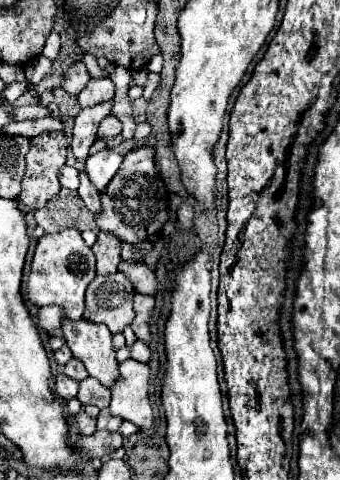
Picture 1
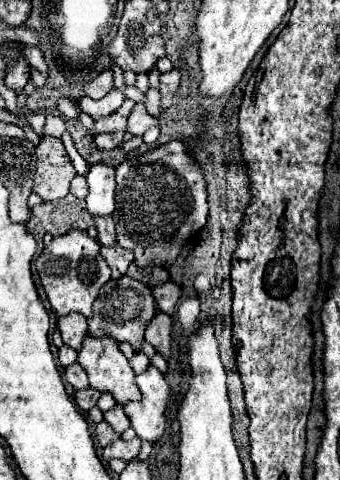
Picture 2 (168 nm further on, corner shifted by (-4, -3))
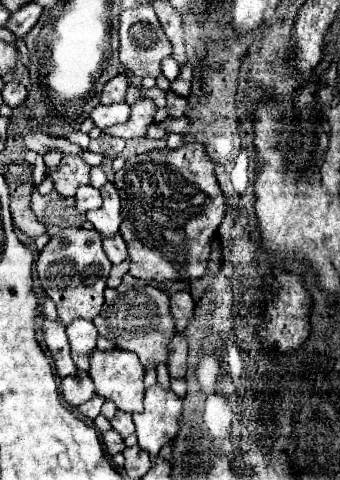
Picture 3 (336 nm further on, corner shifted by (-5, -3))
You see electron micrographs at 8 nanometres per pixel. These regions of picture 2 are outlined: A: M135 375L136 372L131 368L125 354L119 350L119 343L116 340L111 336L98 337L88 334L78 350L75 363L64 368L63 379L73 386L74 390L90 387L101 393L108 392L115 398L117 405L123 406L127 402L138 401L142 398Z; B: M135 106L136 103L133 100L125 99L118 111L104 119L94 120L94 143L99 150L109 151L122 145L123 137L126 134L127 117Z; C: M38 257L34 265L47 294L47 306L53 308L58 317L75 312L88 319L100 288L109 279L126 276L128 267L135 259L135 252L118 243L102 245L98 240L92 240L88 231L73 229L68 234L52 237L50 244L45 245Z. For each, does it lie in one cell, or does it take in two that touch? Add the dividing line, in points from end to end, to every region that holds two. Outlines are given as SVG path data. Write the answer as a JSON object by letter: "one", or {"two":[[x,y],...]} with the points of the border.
{"A":{"two":[[76,360],[86,373],[89,386]]},"B":{"two":[[125,131],[109,131],[95,135]]},"C":{"two":[[102,245],[98,252],[109,268],[112,278]]}}

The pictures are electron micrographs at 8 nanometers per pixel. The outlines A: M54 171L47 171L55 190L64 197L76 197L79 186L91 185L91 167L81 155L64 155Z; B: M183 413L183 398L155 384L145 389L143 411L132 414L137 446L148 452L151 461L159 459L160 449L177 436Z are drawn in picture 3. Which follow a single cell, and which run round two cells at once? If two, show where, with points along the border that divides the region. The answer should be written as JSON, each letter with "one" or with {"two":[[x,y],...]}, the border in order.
{"A":"one","B":"one"}

